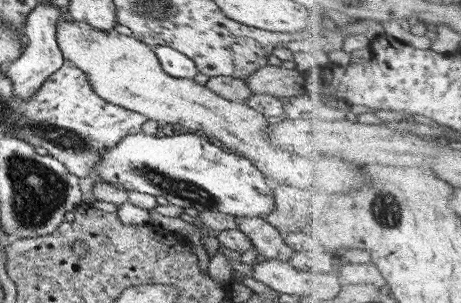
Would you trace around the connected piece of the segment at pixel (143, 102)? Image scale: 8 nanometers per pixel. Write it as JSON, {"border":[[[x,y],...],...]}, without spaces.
{"border":[[[71,19],[67,22],[56,21],[55,40],[61,51],[63,64],[71,64],[81,69],[81,72],[84,72],[87,77],[92,91],[97,96],[121,108],[138,112],[141,116],[145,116],[146,120],[155,120],[160,125],[169,123],[178,130],[191,132],[202,130],[206,135],[212,136],[219,141],[222,148],[237,152],[237,154],[248,158],[262,172],[265,179],[266,176],[271,176],[275,180],[282,180],[289,197],[302,205],[303,202],[308,202],[308,200],[299,194],[297,186],[299,188],[323,188],[327,192],[353,192],[353,190],[359,190],[365,184],[363,172],[366,171],[363,171],[361,163],[351,164],[351,162],[343,162],[341,160],[341,164],[339,164],[339,158],[323,158],[321,162],[319,160],[305,162],[305,160],[301,160],[297,156],[297,153],[275,148],[268,142],[268,136],[266,136],[271,120],[259,114],[259,112],[253,110],[241,100],[228,101],[217,96],[217,94],[207,90],[203,85],[195,83],[193,79],[173,78],[165,74],[159,66],[152,47],[137,40],[135,37],[116,33],[114,29],[101,31],[86,22]]]}

